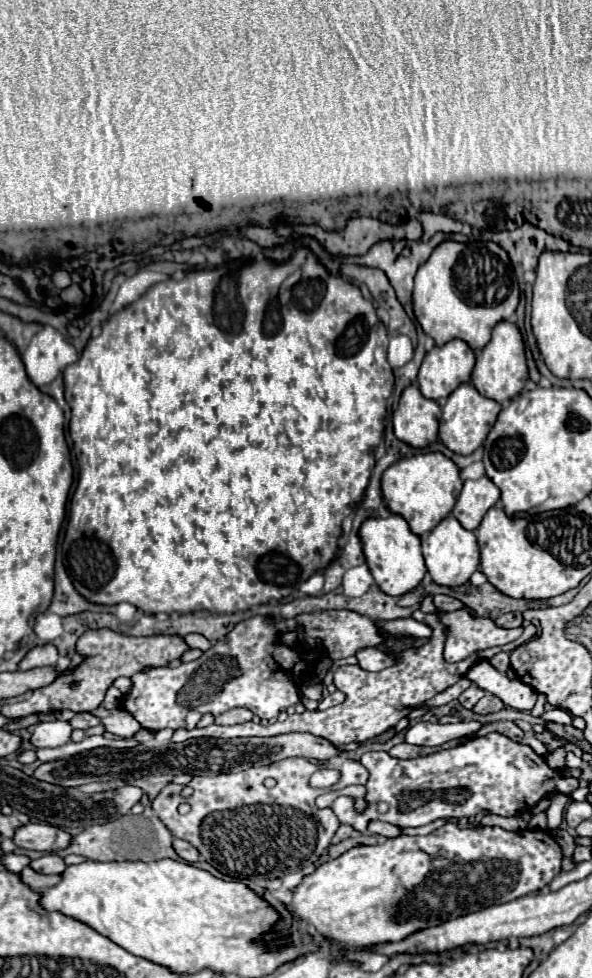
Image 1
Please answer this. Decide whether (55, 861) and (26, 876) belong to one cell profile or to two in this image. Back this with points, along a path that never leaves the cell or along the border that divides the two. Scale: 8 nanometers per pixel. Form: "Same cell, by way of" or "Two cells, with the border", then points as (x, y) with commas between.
Two cells, with the border (29, 866), (31, 869), (33, 869), (34, 872), (37, 873), (47, 875), (60, 875)

